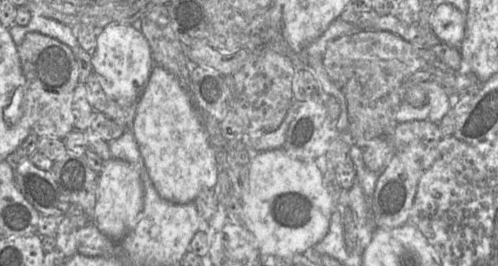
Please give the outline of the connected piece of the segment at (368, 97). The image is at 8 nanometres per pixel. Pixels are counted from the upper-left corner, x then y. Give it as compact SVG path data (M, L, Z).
M363 29L332 40L327 46L323 64L346 98L347 132L352 143L363 148L375 138L390 137L398 124L396 115L402 101L405 79L436 60L433 50L416 46L385 30Z

